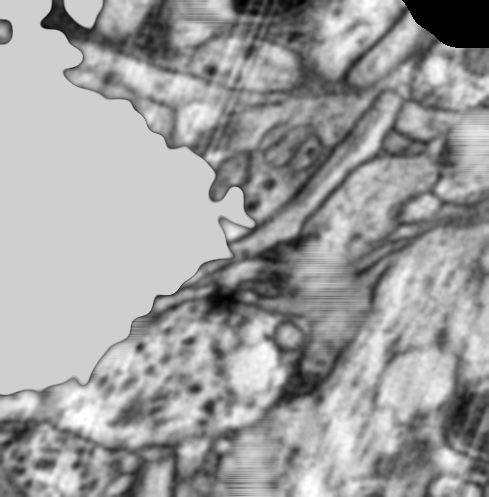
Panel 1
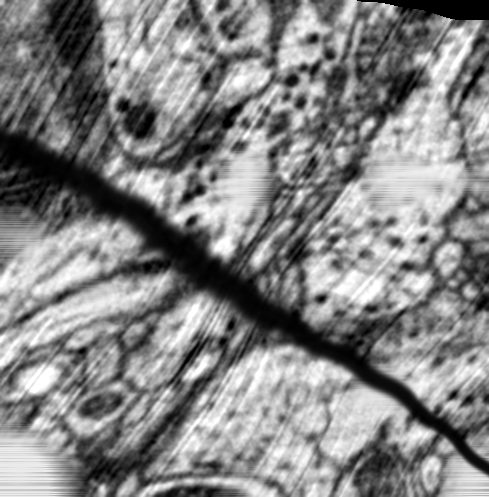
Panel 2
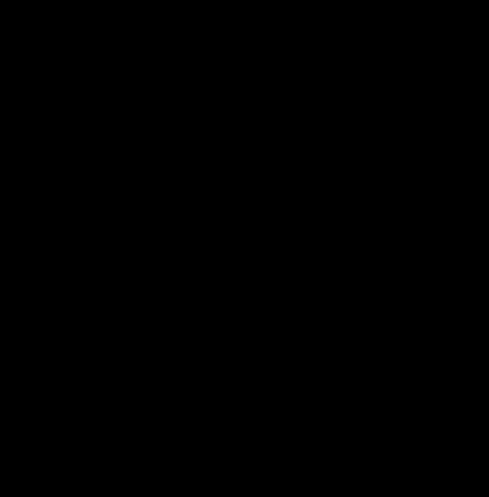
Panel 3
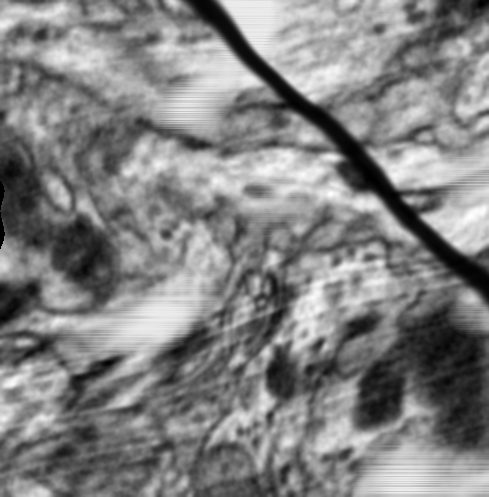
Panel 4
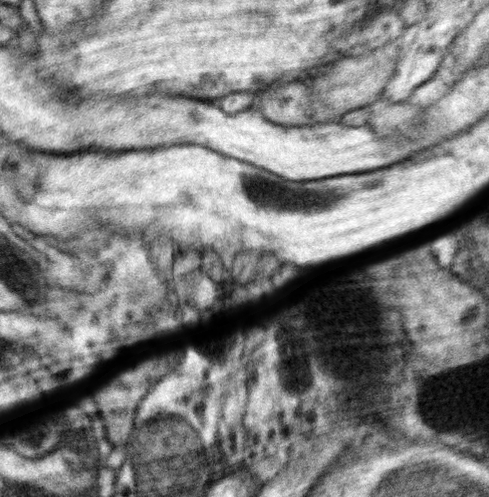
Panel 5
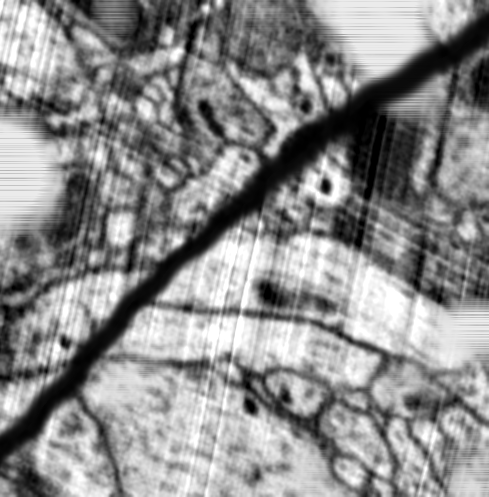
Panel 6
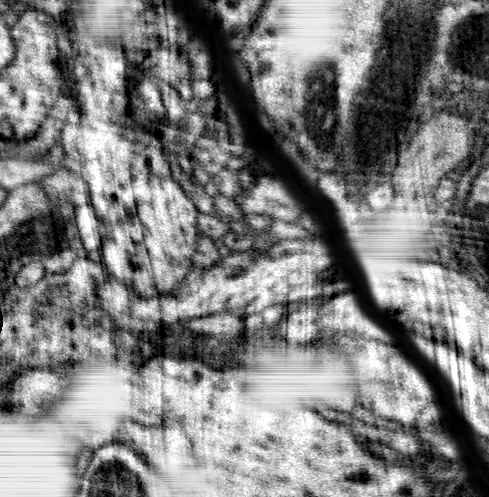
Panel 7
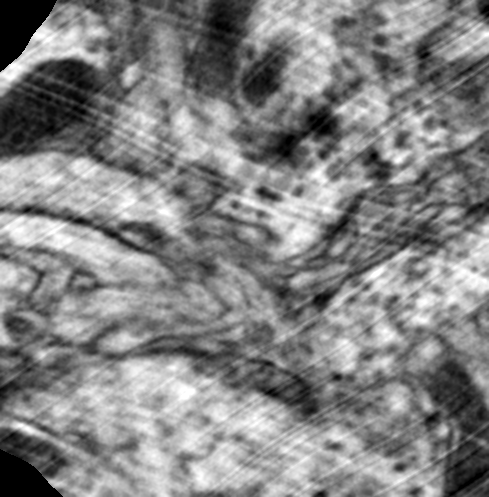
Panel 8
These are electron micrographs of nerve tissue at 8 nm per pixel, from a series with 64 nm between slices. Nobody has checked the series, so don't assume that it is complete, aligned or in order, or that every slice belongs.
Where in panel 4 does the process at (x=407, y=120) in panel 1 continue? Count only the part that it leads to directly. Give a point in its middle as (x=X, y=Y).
(x=451, y=134)

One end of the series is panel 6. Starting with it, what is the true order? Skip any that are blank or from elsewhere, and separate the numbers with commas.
6, 5, 4, 7, 8, 2, 1

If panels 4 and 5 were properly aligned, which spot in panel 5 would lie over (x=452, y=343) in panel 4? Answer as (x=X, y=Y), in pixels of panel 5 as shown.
(x=348, y=309)

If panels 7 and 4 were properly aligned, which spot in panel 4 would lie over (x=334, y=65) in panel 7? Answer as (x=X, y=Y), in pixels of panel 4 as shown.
(x=396, y=410)

